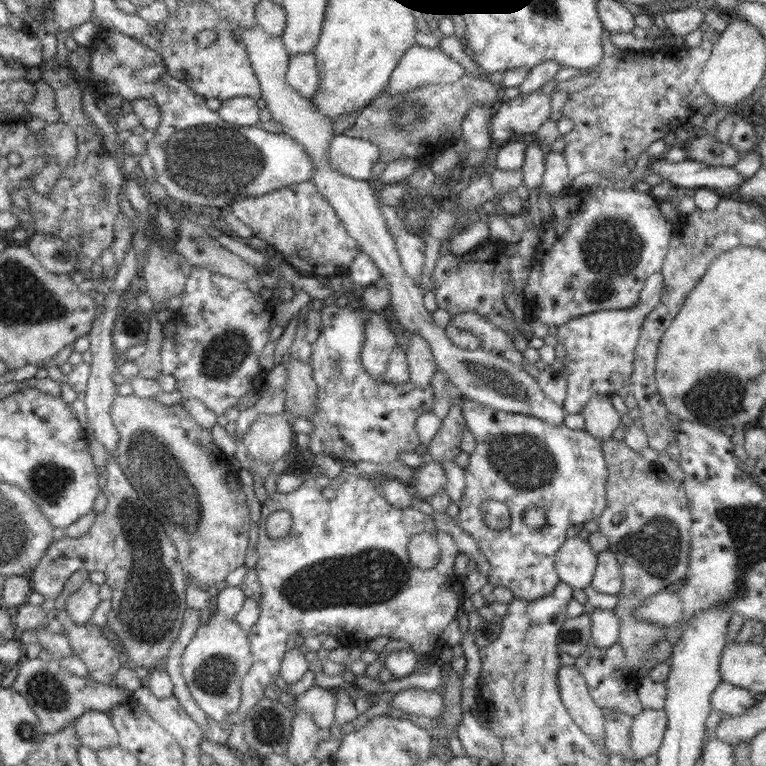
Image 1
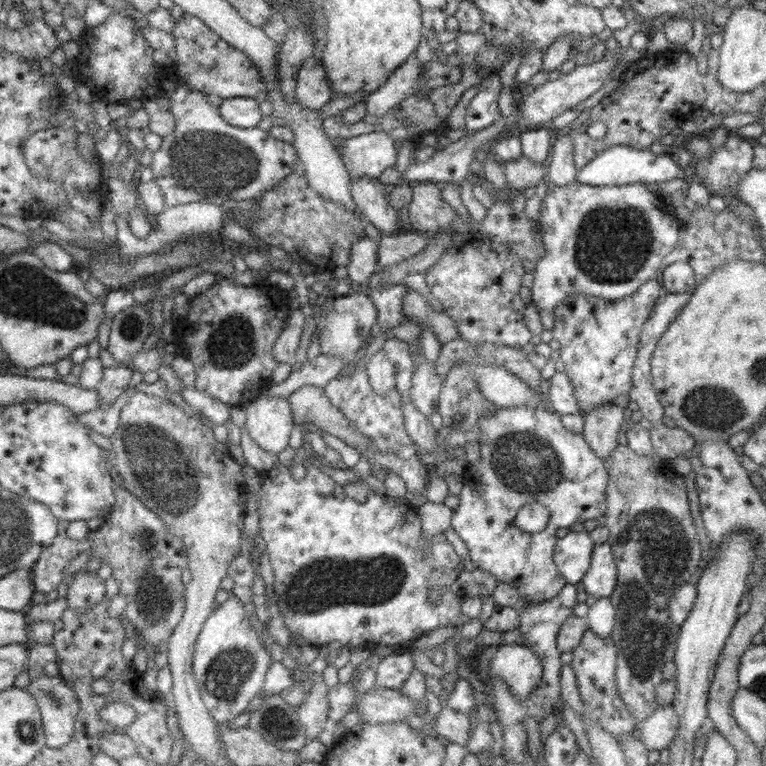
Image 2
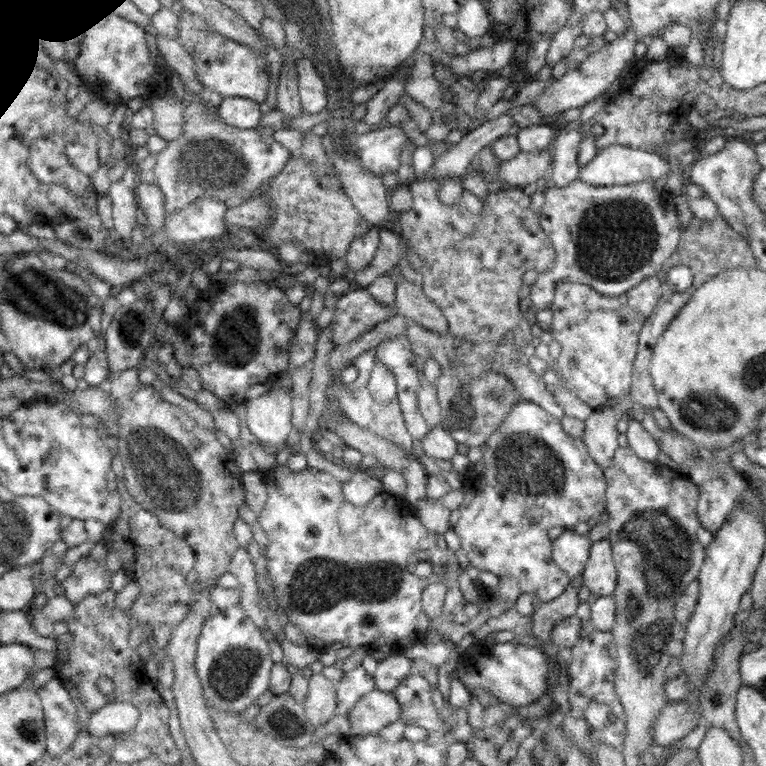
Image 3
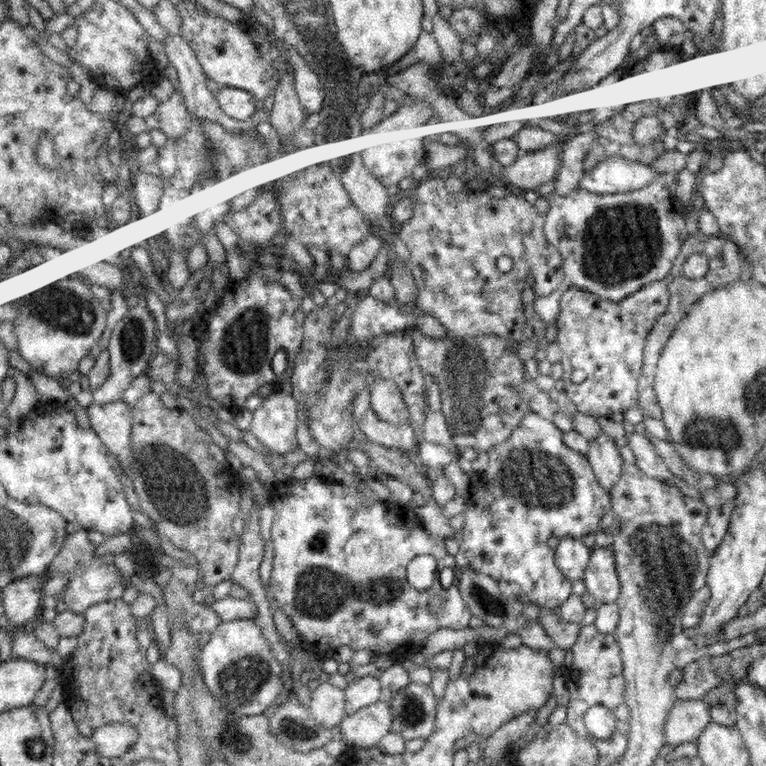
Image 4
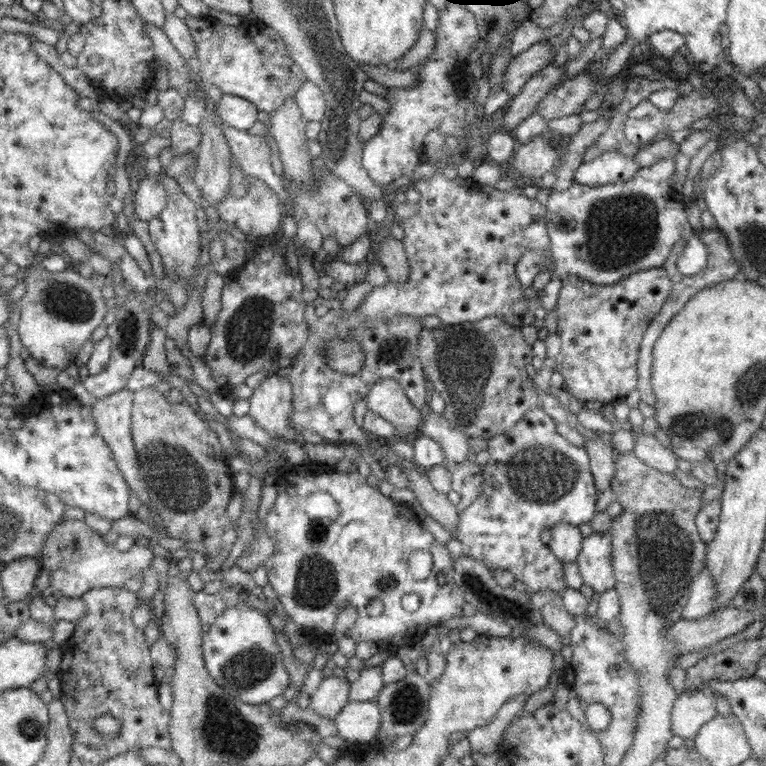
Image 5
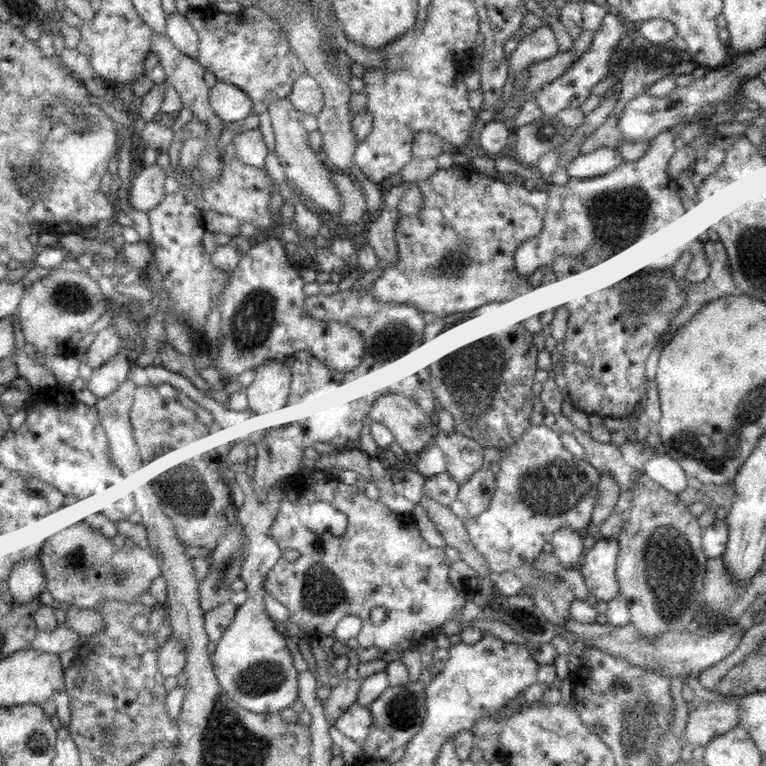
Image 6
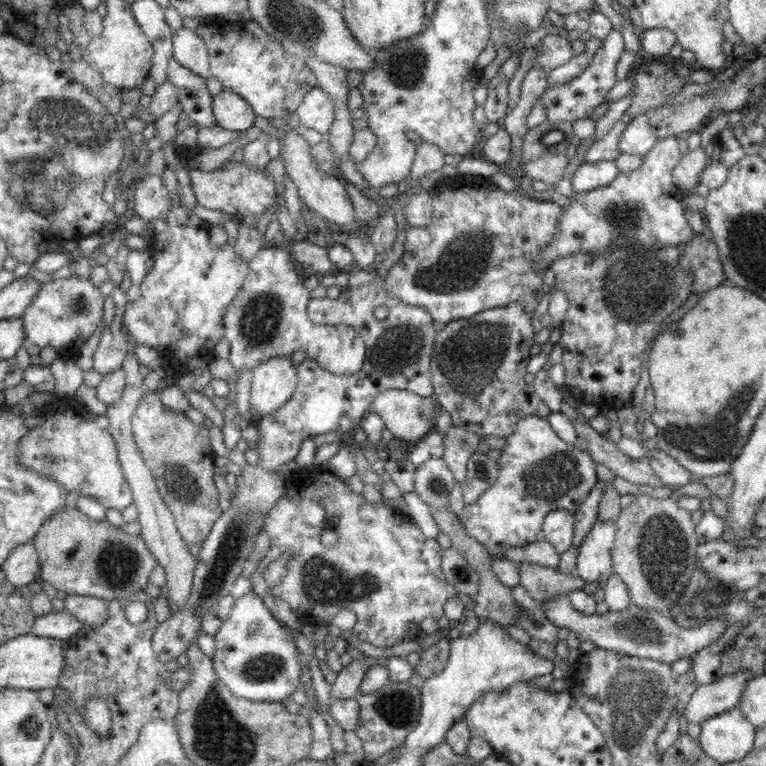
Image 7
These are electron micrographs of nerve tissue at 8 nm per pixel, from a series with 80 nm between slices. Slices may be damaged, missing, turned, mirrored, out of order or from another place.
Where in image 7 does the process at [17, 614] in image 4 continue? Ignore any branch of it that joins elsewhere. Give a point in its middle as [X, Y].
[24, 565]

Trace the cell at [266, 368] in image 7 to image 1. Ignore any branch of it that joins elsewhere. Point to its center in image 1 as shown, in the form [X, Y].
[268, 438]

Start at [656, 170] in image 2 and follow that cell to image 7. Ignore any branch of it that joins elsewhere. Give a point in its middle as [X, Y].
[590, 176]

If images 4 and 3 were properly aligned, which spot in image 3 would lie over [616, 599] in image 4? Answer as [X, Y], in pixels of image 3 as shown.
[613, 590]

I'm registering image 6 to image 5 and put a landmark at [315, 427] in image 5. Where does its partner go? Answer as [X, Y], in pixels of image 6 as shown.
[318, 434]

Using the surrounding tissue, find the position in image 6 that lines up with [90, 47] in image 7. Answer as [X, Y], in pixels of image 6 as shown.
[87, 40]

